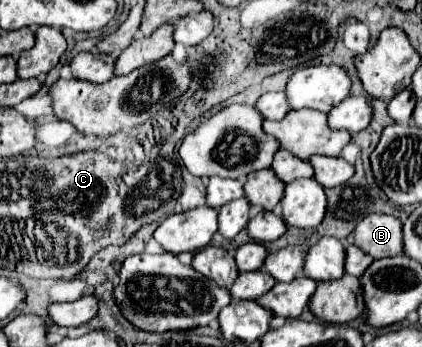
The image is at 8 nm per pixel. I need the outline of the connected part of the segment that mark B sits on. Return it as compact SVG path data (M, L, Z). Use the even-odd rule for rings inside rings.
M369 215L347 237L349 245L357 245L373 259L403 253L403 223L393 215Z

